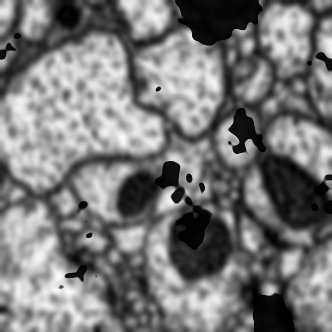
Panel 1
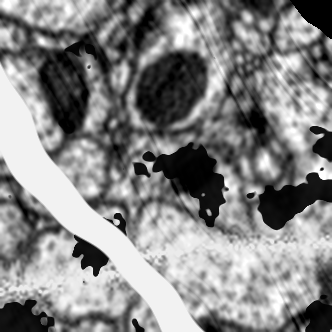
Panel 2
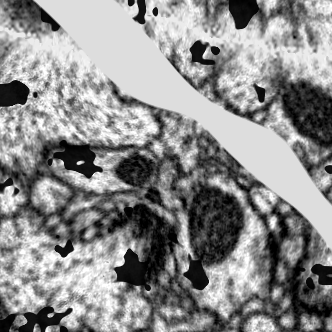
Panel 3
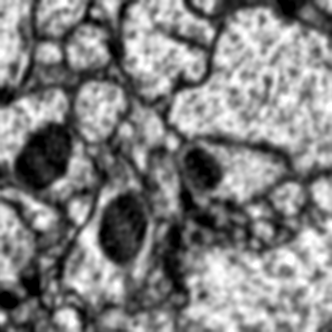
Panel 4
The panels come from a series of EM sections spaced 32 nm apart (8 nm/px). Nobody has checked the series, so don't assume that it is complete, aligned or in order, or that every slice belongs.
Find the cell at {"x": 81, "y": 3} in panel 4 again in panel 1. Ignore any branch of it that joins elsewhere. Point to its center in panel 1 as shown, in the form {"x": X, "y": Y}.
{"x": 285, "y": 31}

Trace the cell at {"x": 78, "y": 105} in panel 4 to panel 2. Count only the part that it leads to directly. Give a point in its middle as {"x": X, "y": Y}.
{"x": 79, "y": 170}

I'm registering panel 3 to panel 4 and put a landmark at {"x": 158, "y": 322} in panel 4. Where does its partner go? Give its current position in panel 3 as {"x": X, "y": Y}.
{"x": 168, "y": 317}

